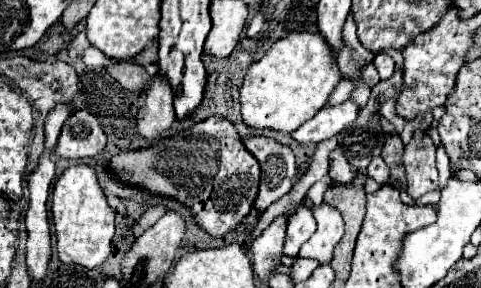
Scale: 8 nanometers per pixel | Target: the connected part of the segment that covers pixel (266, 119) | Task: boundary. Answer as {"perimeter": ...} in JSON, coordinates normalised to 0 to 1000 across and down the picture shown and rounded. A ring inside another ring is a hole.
{"perimeter":[[[607,111],[574,139],[549,201],[516,236],[499,313],[503,417],[524,444],[611,458],[682,361],[686,326],[711,278],[703,188],[686,181],[686,153],[669,139],[665,111]]]}

